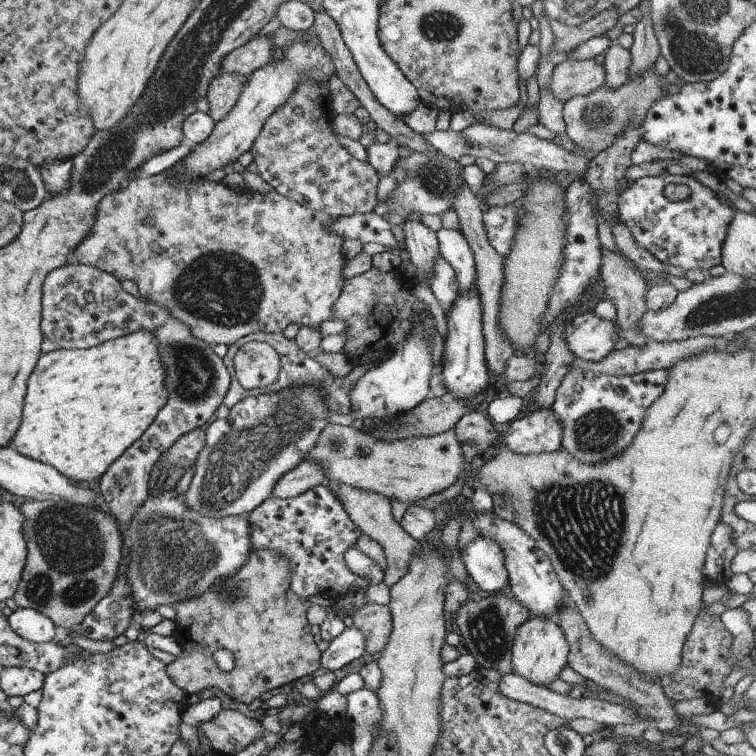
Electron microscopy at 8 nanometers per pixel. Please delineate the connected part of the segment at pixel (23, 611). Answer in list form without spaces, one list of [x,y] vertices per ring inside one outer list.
[[[17,608],[6,618],[11,630],[21,638],[34,643],[53,640],[55,627],[49,618],[28,608]]]

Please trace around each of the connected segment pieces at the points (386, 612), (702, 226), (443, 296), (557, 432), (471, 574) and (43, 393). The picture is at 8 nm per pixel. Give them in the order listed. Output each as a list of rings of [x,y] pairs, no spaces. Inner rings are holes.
[[[366,604],[351,614],[352,626],[365,638],[365,653],[375,654],[383,650],[392,630],[392,618],[388,605]]]
[[[661,173],[658,176],[641,177],[635,179],[629,188],[624,189],[617,198],[617,216],[619,223],[623,222],[625,228],[629,230],[633,242],[650,252],[661,264],[665,266],[675,266],[681,270],[708,270],[717,266],[721,262],[721,244],[723,244],[724,235],[727,226],[733,218],[734,209],[719,200],[707,186],[695,180],[688,175],[671,175]],[[666,184],[683,184],[689,188],[689,198],[681,202],[669,202],[666,196],[663,196],[663,190]]]
[[[437,256],[437,260],[433,262],[433,268],[431,268],[431,276],[427,280],[427,284],[433,293],[433,296],[443,304],[444,314],[449,312],[453,300],[457,298],[457,278],[455,278],[455,272],[453,268],[445,258]]]
[[[551,408],[527,411],[521,418],[516,418],[509,423],[507,430],[502,435],[502,442],[514,453],[522,455],[550,453],[561,448],[561,424]]]
[[[477,535],[458,555],[469,581],[480,589],[480,595],[497,594],[506,589],[508,576],[503,566],[503,552],[493,540]]]
[[[147,330],[115,337],[88,349],[55,349],[40,353],[26,380],[21,422],[10,446],[27,458],[52,466],[75,484],[86,484],[99,478],[143,434],[167,402],[163,366],[158,357],[157,340]]]

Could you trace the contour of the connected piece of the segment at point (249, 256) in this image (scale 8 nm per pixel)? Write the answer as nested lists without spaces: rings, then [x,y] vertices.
[[[170,168],[155,174],[155,176],[129,179],[117,192],[103,196],[99,200],[99,204],[95,206],[95,210],[97,212],[95,212],[93,226],[91,226],[89,234],[77,244],[77,248],[72,252],[77,258],[78,264],[102,270],[119,281],[131,280],[131,282],[135,282],[140,298],[161,304],[169,312],[169,316],[183,322],[185,326],[189,326],[189,332],[205,344],[223,344],[228,347],[241,337],[254,332],[282,332],[287,324],[297,324],[298,327],[309,326],[309,328],[319,331],[319,324],[323,320],[331,321],[333,319],[331,308],[343,286],[341,269],[346,260],[340,252],[341,238],[327,230],[331,220],[335,220],[335,218],[327,216],[324,212],[313,212],[298,202],[281,196],[273,189],[265,194],[246,189],[236,191],[227,188],[221,181],[208,181],[204,178],[191,180],[187,184],[187,188],[183,188],[183,184],[173,182]]]

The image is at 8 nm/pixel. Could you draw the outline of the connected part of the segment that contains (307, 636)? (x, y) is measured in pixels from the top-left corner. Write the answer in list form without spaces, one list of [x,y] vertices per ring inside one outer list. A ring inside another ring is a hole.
[[[253,549],[247,556],[247,562],[235,574],[209,586],[207,592],[203,592],[201,596],[173,604],[176,626],[173,637],[180,646],[180,653],[173,662],[165,665],[165,672],[174,686],[184,694],[196,695],[205,688],[216,686],[230,699],[248,705],[272,688],[313,674],[320,667],[320,652],[313,641],[310,625],[305,619],[309,604],[307,599],[299,598],[291,592],[287,582],[289,574],[291,566],[287,558],[279,556],[274,550]],[[218,649],[226,649],[233,654],[234,666],[230,672],[220,671],[215,666],[212,654]]]

